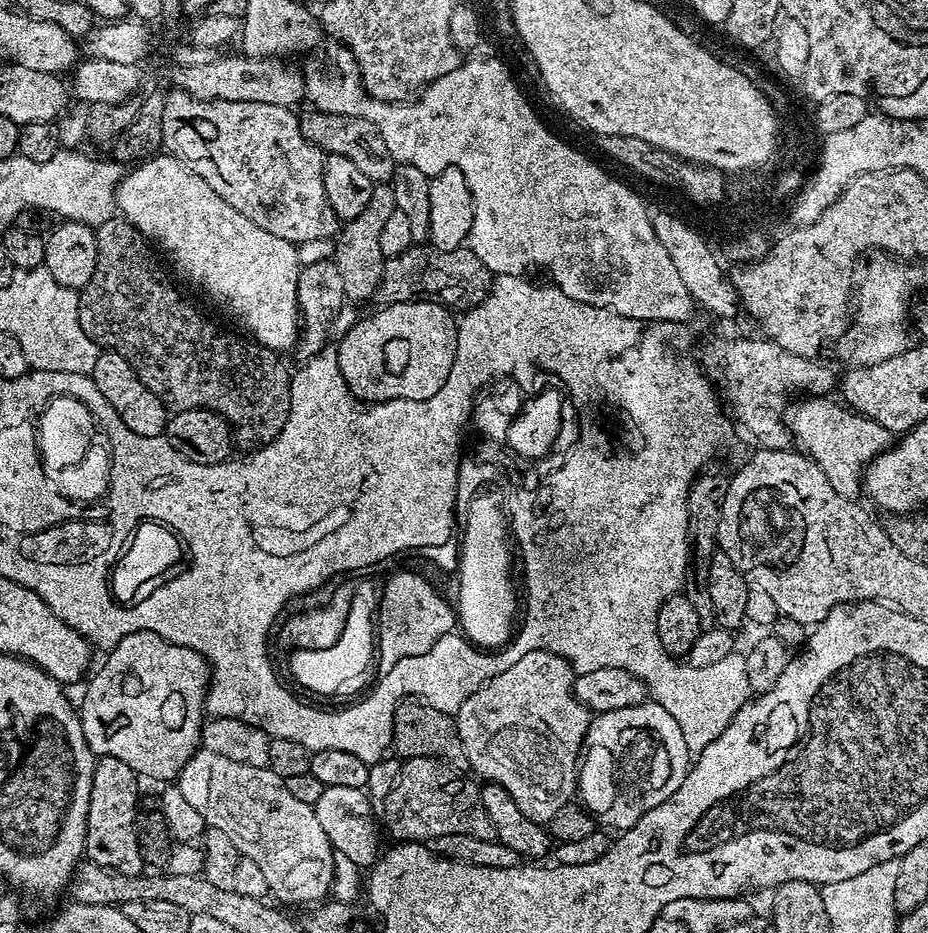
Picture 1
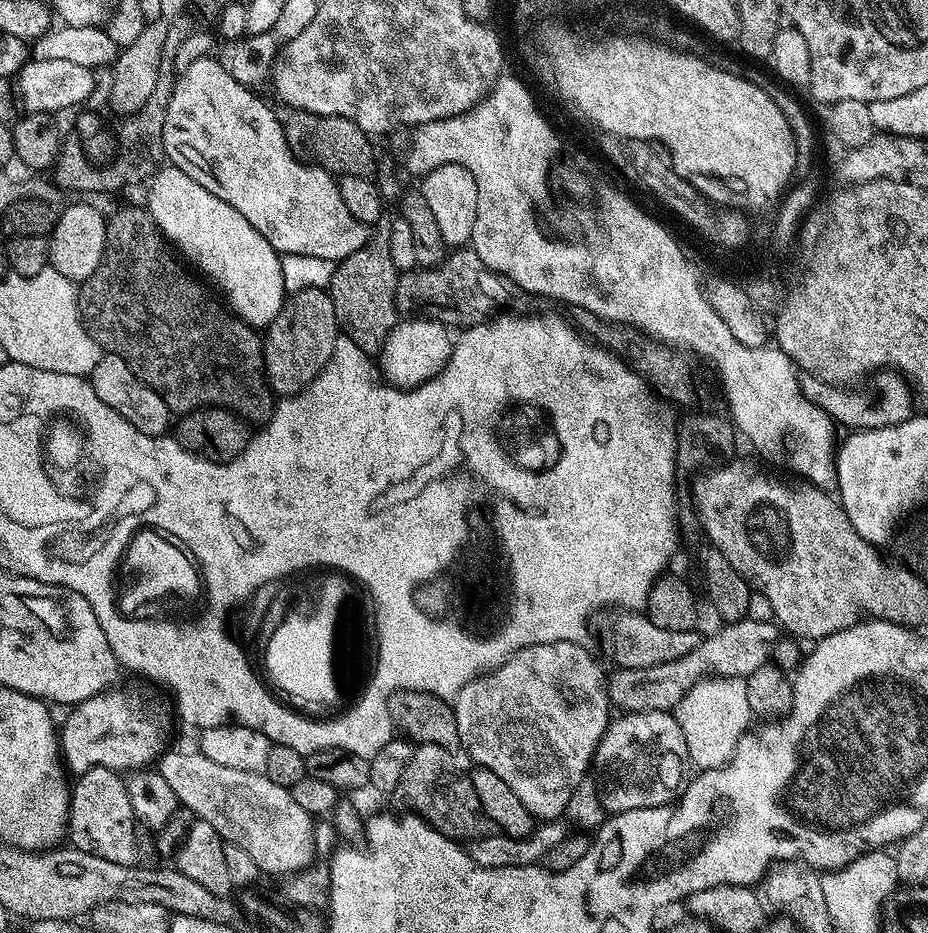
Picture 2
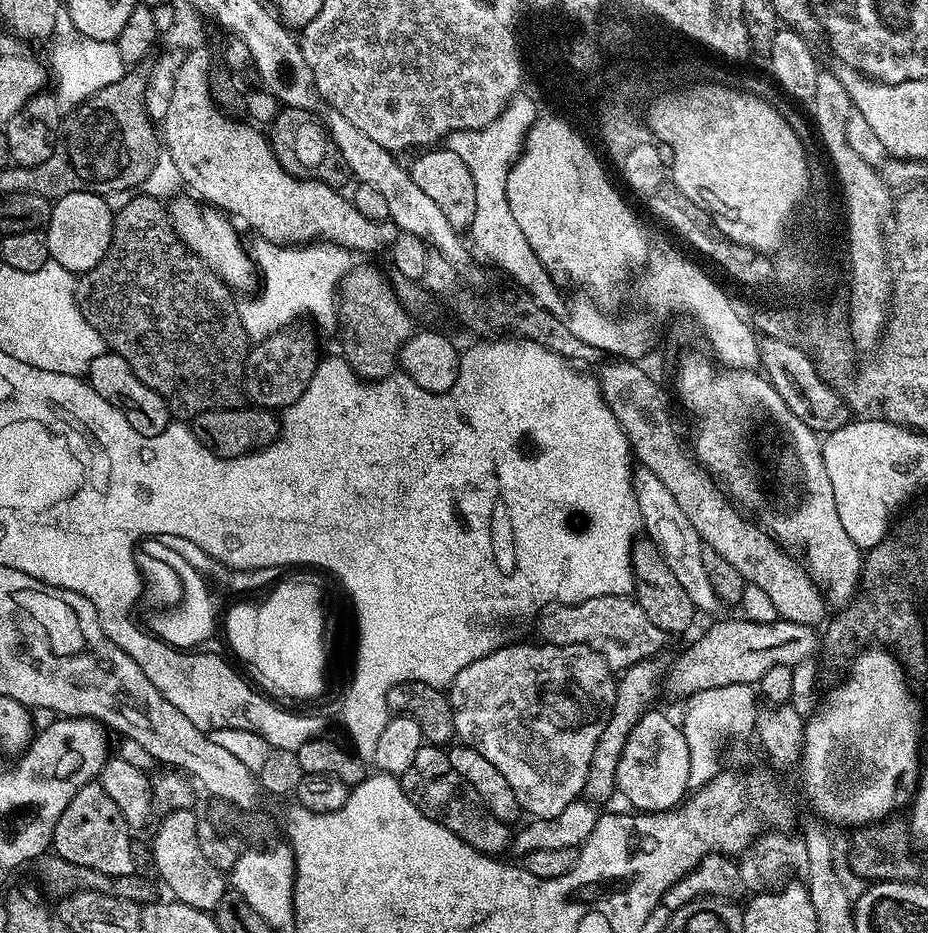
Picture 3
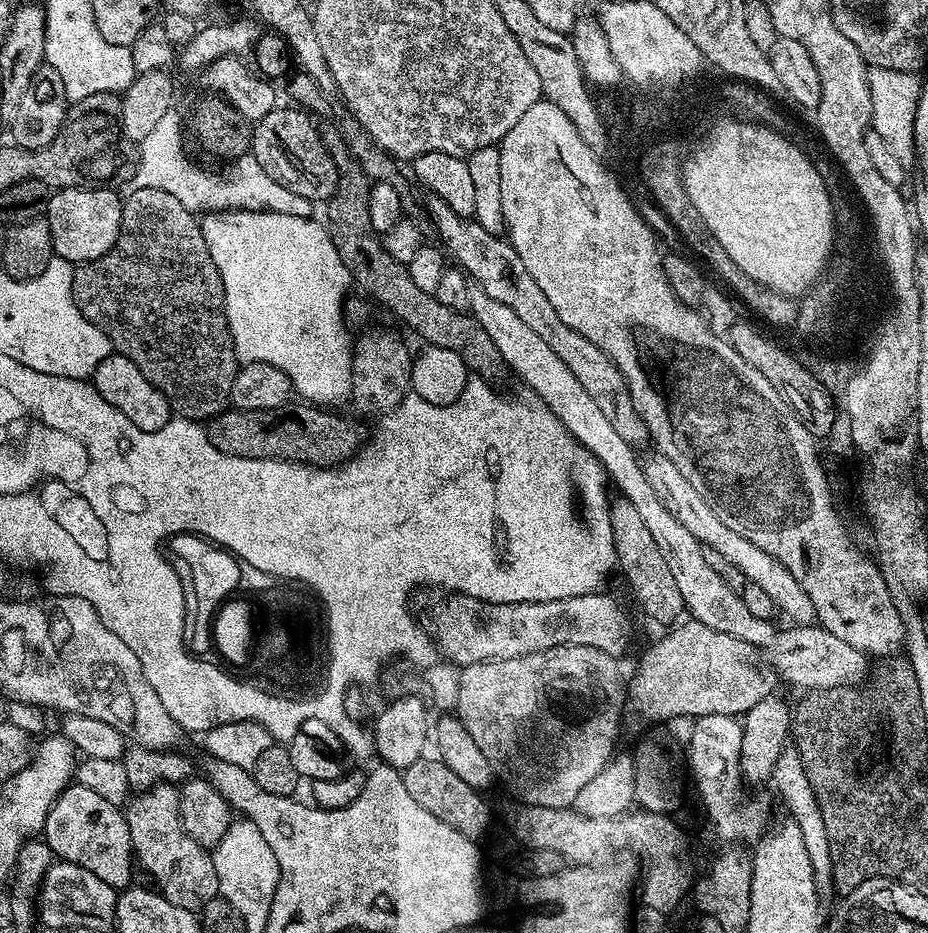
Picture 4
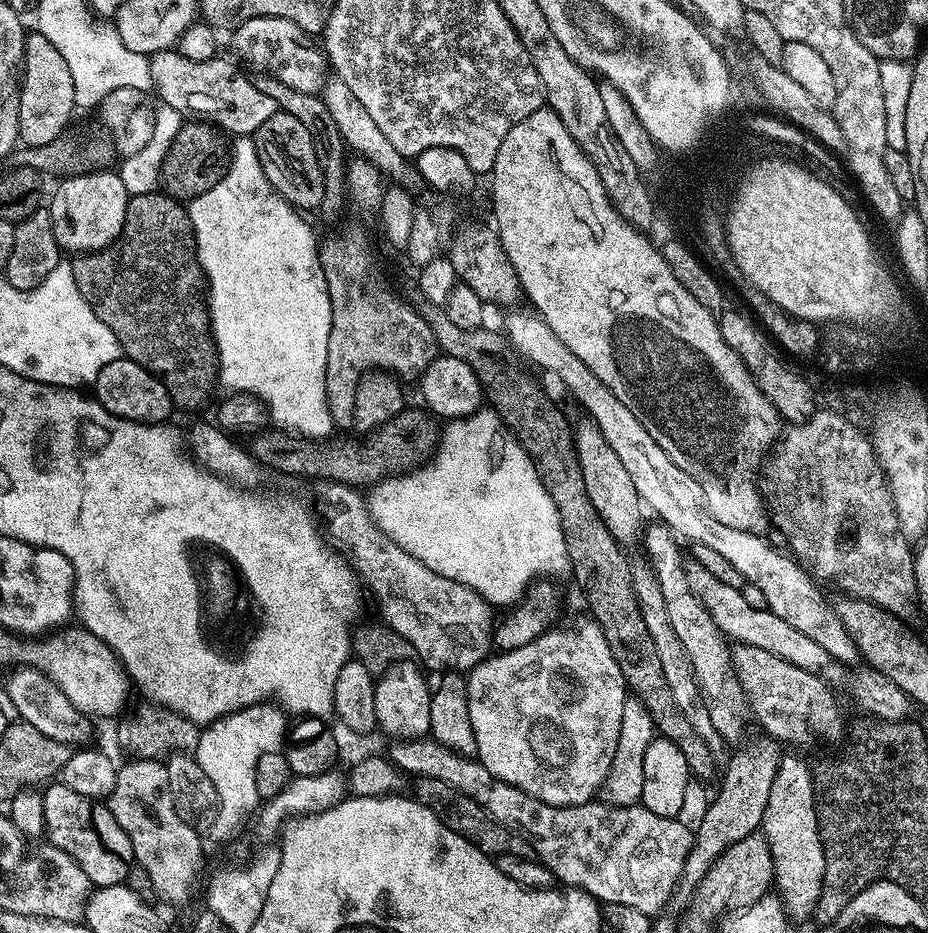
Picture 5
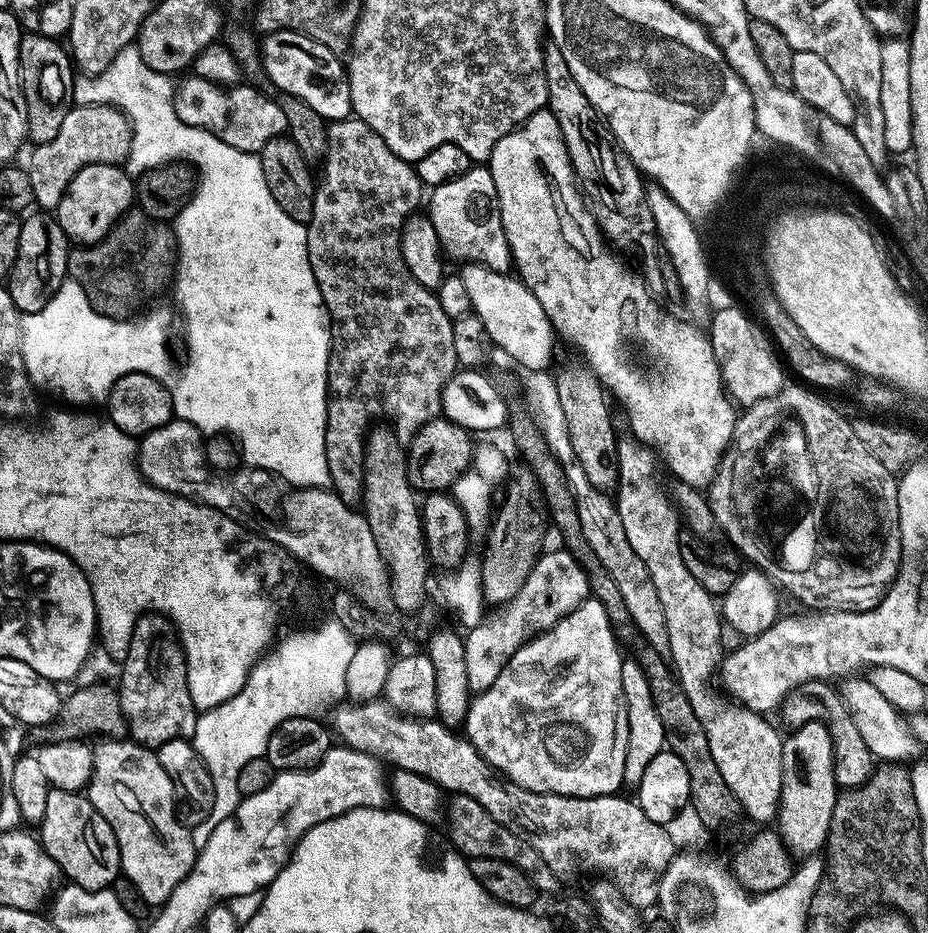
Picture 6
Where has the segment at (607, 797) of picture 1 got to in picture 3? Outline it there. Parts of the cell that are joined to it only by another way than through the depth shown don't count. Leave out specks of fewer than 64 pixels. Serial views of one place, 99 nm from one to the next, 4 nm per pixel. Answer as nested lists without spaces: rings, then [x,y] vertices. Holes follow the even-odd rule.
[[[656,711],[645,712],[634,730],[630,730],[630,738],[626,738],[626,746],[622,746],[622,758],[618,758],[616,767],[619,795],[624,795],[633,804],[629,805],[641,812],[675,809],[690,792],[690,746],[686,746],[683,727]]]

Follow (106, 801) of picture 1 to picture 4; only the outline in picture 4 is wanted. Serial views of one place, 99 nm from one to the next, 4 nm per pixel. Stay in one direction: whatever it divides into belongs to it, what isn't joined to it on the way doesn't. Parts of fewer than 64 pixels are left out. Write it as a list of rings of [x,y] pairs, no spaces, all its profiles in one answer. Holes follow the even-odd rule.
[[[73,782],[64,789],[46,818],[42,839],[50,846],[53,857],[90,870],[111,888],[123,890],[133,883],[134,853],[127,815],[106,798],[86,790],[86,786]]]

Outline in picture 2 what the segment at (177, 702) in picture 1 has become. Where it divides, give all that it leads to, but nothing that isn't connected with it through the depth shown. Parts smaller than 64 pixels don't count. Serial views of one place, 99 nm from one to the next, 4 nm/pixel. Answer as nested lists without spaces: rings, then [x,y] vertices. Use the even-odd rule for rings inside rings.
[[[99,692],[94,698],[77,704],[66,724],[59,729],[58,739],[67,771],[79,774],[94,766],[117,770],[144,770],[155,765],[165,751],[160,728],[144,713],[136,700],[124,692]]]

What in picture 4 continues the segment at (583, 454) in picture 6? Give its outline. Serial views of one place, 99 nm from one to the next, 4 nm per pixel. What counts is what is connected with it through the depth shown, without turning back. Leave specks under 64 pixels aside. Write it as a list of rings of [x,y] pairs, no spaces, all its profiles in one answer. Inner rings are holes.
[[[623,498],[613,499],[609,507],[609,518],[613,530],[613,544],[616,551],[618,572],[624,575],[628,588],[640,602],[645,614],[654,622],[663,626],[675,625],[685,613],[682,594],[666,566],[658,545],[650,534],[649,527],[641,519],[636,507]]]

